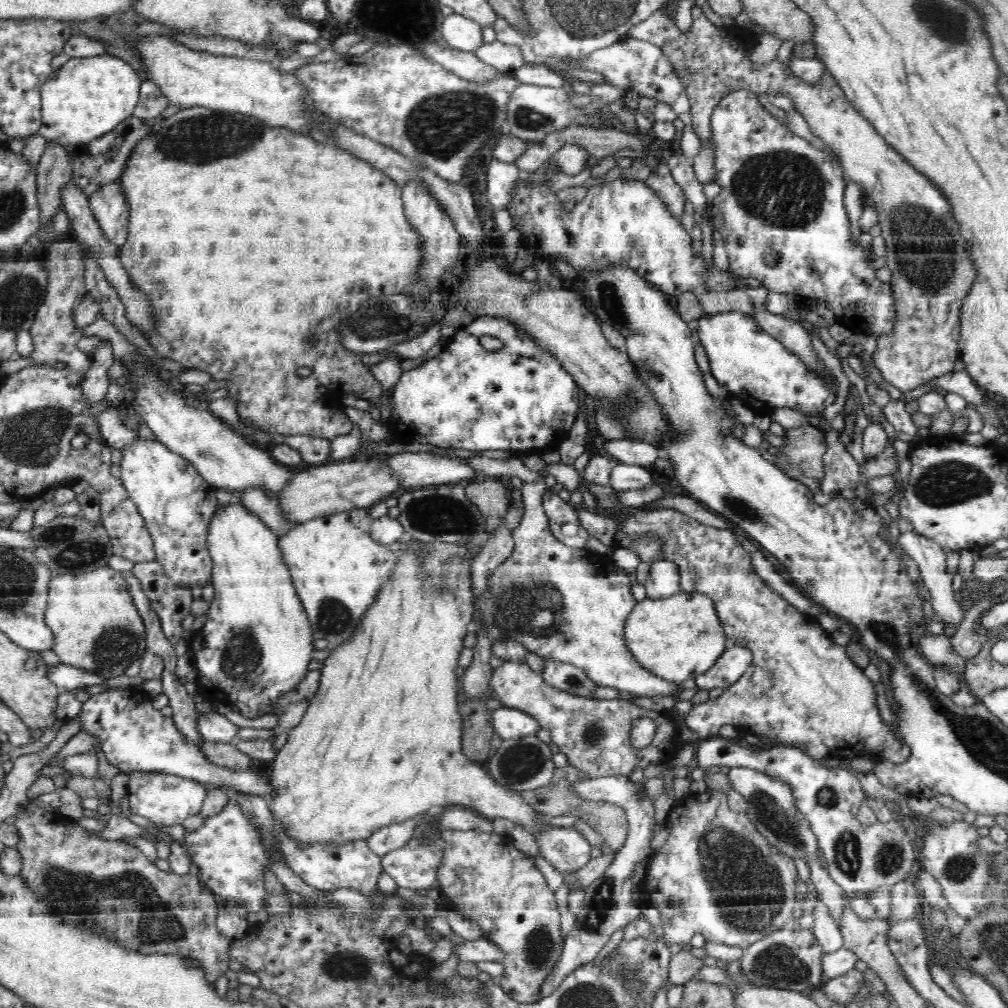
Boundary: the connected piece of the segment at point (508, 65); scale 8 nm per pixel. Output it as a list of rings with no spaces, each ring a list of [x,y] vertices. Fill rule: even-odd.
[[[498,40],[483,43],[478,46],[474,54],[481,61],[502,72],[513,73],[527,64],[518,45],[507,45]]]

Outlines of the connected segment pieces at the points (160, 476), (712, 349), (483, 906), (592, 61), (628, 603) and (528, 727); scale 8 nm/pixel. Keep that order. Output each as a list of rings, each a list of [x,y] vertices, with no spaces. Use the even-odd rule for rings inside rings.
[[[138,438],[122,452],[122,464],[120,464],[121,481],[129,494],[132,502],[137,506],[142,517],[145,518],[145,527],[149,530],[154,541],[156,558],[166,575],[180,587],[190,587],[198,584],[201,588],[210,581],[213,568],[212,557],[209,553],[209,526],[216,514],[218,502],[216,501],[217,487],[211,485],[196,467],[190,464],[181,454],[170,450],[164,444]]]
[[[722,312],[716,315],[704,315],[693,323],[697,330],[700,344],[704,346],[710,364],[710,372],[721,388],[726,388],[730,395],[742,402],[748,396],[766,402],[772,408],[792,408],[813,417],[822,414],[825,408],[838,402],[838,374],[822,361],[822,354],[817,354],[819,362],[814,366],[804,363],[800,355],[786,349],[781,339],[768,334],[751,316],[742,312]]]
[[[443,830],[441,839],[445,845],[439,862],[437,879],[439,890],[447,896],[464,917],[473,920],[482,930],[482,938],[494,943],[500,950],[503,966],[501,987],[514,1001],[523,1005],[533,1005],[540,1001],[541,986],[561,960],[565,937],[560,931],[560,911],[556,896],[548,887],[542,872],[534,865],[534,857],[518,850],[506,837],[495,832],[474,830]]]
[[[628,38],[623,42],[611,44],[605,49],[596,50],[580,62],[586,71],[600,73],[607,78],[608,83],[617,87],[635,90],[642,98],[654,98],[657,102],[670,105],[676,113],[677,118],[684,122],[684,134],[676,149],[682,152],[688,159],[692,160],[698,156],[702,150],[702,140],[694,133],[691,125],[691,104],[688,95],[682,85],[682,79],[676,72],[676,68],[671,64],[669,58],[655,44]]]
[[[473,456],[465,460],[475,470],[475,480],[497,477],[507,473],[524,480],[523,499],[524,516],[513,532],[514,550],[512,554],[498,565],[487,578],[487,597],[482,597],[475,604],[475,611],[484,616],[484,629],[493,644],[498,641],[515,641],[523,645],[530,653],[537,654],[546,661],[571,663],[584,669],[587,676],[600,687],[611,687],[637,697],[677,697],[682,690],[680,685],[663,681],[640,666],[623,641],[623,624],[627,615],[634,610],[637,602],[630,591],[631,582],[626,572],[592,572],[592,560],[586,556],[584,549],[572,548],[558,541],[548,526],[548,515],[544,510],[542,499],[546,488],[545,479],[531,471],[527,461],[519,456],[509,459],[492,459]]]
[[[512,707],[493,710],[493,729],[503,739],[537,733],[541,724],[530,714]]]

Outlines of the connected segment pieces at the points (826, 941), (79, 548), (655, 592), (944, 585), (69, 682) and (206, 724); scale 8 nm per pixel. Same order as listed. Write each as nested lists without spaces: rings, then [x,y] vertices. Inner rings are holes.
[[[820,899],[814,905],[813,909],[813,935],[817,938],[823,953],[834,952],[843,947],[843,936],[841,927],[834,921],[834,917],[830,915],[826,903]]]
[[[59,516],[43,526],[33,525],[29,533],[35,542],[31,551],[52,575],[88,574],[108,565],[108,559],[114,556],[109,534],[102,523],[90,522],[82,516]]]
[[[664,558],[651,563],[649,576],[643,582],[647,596],[651,599],[668,598],[681,590],[678,565]]]
[[[912,530],[900,532],[899,544],[918,563],[919,574],[922,576],[926,588],[930,591],[930,602],[934,608],[934,613],[942,619],[940,622],[948,623],[951,628],[958,630],[958,626],[962,624],[965,615],[963,615],[956,594],[952,591],[953,575],[946,571],[946,553],[944,553],[943,547],[934,539]]]
[[[62,663],[49,667],[49,679],[52,680],[56,687],[61,687],[67,691],[78,688],[83,689],[93,685],[102,685],[109,680],[98,674],[87,672],[80,667]]]
[[[216,709],[199,714],[197,729],[204,741],[232,743],[239,738],[239,727]]]

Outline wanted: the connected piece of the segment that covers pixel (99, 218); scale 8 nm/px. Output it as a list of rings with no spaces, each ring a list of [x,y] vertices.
[[[114,183],[102,185],[94,195],[88,196],[88,200],[101,232],[108,242],[117,246],[119,257],[129,231],[128,207],[122,190]]]

